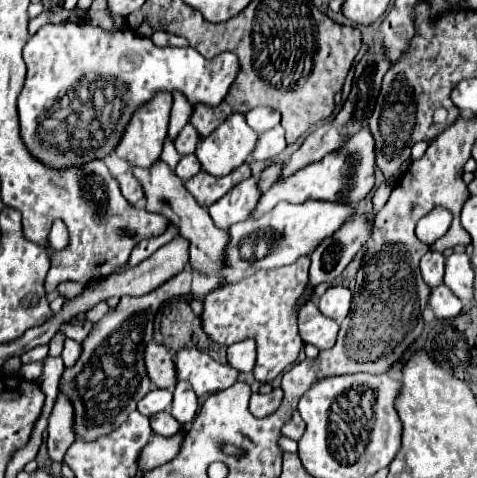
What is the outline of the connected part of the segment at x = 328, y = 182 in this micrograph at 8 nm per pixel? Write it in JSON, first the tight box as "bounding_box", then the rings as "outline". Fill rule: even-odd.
{"bounding_box":[249,129,375,219],"outline":[[[361,129],[359,135],[351,137],[349,145],[345,145],[343,149],[339,149],[335,153],[329,153],[319,163],[311,163],[311,165],[299,169],[299,173],[287,177],[287,181],[275,183],[259,199],[259,203],[253,209],[249,219],[259,219],[263,213],[269,213],[273,209],[273,205],[279,203],[279,201],[303,203],[307,199],[325,199],[325,201],[357,203],[359,199],[363,199],[373,189],[373,183],[375,183],[373,171],[375,171],[375,143],[373,143],[373,137],[371,137],[369,129]]]}

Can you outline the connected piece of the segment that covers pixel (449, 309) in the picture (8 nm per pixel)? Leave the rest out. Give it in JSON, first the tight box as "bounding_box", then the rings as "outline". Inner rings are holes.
{"bounding_box":[429,285,461,319],"outline":[[[439,285],[431,289],[429,307],[433,309],[437,319],[453,319],[461,311],[461,301],[445,285]]]}

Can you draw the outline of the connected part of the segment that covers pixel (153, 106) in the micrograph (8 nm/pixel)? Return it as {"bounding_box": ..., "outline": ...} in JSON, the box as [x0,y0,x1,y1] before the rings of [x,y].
{"bounding_box":[115,93,173,169],"outline":[[[157,93],[147,105],[143,105],[143,109],[139,109],[139,111],[131,117],[131,121],[129,121],[125,133],[123,133],[123,139],[121,139],[121,143],[117,145],[117,149],[115,149],[117,155],[119,155],[121,159],[125,159],[131,167],[143,167],[143,169],[147,169],[147,167],[151,167],[151,165],[161,157],[163,143],[165,143],[165,139],[167,139],[167,127],[169,127],[171,105],[173,105],[171,93]]]}

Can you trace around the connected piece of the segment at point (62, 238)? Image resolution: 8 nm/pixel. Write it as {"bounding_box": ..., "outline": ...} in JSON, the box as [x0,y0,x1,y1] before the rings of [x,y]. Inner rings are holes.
{"bounding_box":[49,221,67,249],"outline":[[[55,221],[51,235],[49,235],[49,245],[53,249],[63,249],[63,245],[67,245],[67,227],[63,225],[63,221]]]}

